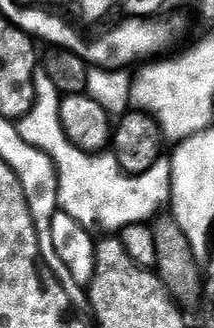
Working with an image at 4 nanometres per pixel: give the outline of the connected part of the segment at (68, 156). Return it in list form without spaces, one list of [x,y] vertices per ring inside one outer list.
[[[39,66],[33,75],[33,86],[36,98],[33,108],[16,125],[20,137],[25,142],[43,150],[53,160],[54,168],[57,171],[57,204],[58,209],[75,218],[82,227],[101,226],[105,232],[120,232],[122,229],[133,224],[150,223],[160,213],[161,204],[168,203],[172,191],[172,159],[167,156],[159,157],[153,167],[142,175],[129,175],[120,166],[115,154],[112,151],[91,153],[82,148],[74,146],[69,141],[62,129],[59,118],[59,106],[61,105],[61,93],[43,66]]]

